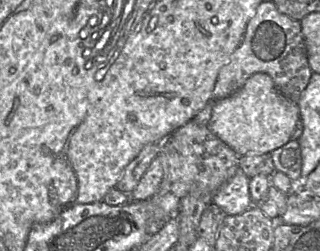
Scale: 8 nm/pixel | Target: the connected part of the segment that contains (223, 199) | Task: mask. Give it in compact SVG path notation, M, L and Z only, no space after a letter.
M239 168L235 175L224 183L213 195L213 203L226 215L242 214L255 205L251 199L250 179Z

